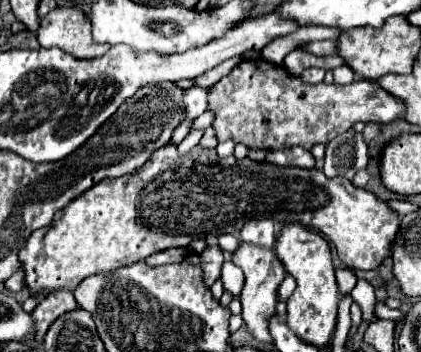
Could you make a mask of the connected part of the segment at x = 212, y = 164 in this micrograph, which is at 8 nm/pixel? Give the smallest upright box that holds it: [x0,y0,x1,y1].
[19,145,401,297]

